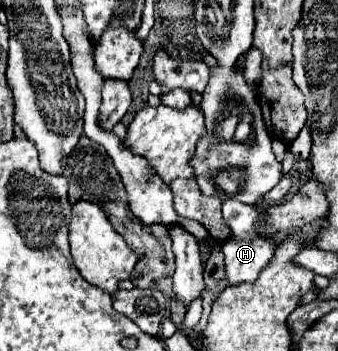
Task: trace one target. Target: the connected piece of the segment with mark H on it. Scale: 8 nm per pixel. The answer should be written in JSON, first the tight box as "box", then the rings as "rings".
{"box":[221,198,277,284],"rings":[[[229,198],[223,202],[223,218],[233,230],[233,236],[227,238],[221,246],[225,254],[225,272],[229,284],[253,282],[255,278],[259,278],[259,272],[273,260],[277,248],[277,240],[273,236],[263,236],[263,208],[257,204],[243,204],[235,198]]]}

